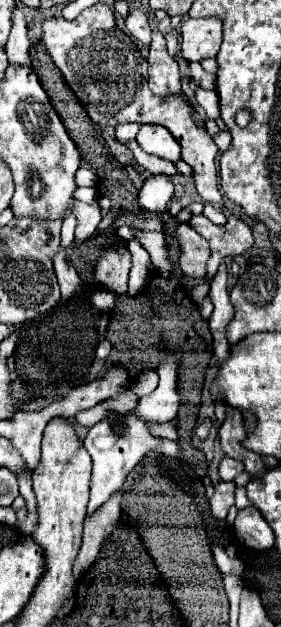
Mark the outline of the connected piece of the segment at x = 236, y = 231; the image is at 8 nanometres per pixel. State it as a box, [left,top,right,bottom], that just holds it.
[190,215,254,280]

